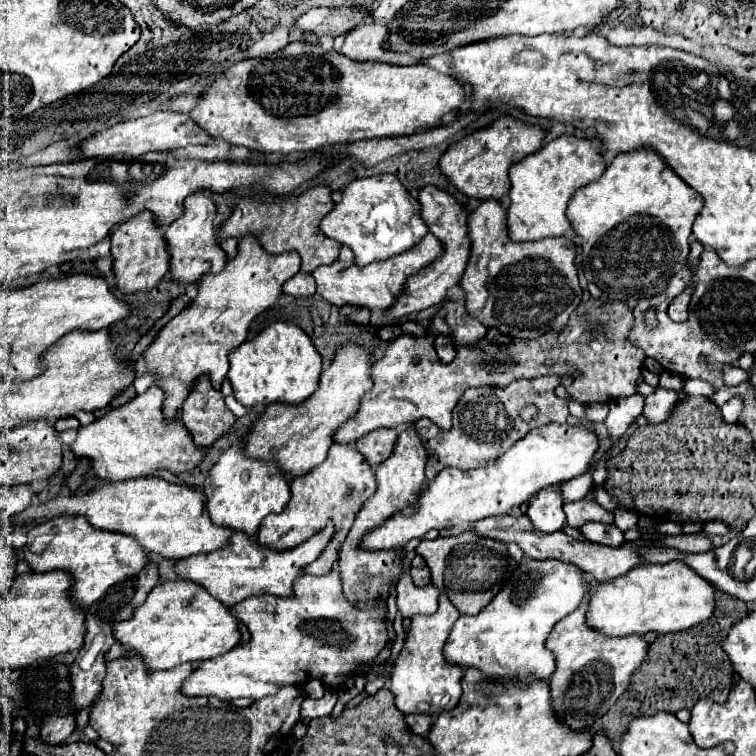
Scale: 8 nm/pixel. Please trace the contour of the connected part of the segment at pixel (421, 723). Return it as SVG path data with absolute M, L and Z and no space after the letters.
M406 715L406 723L408 723L408 727L410 727L414 733L424 735L424 737L430 733L432 721L434 721L432 715Z

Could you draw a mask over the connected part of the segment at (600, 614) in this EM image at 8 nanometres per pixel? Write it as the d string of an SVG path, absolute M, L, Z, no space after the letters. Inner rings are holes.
M670 561L664 565L654 565L654 563L642 563L636 567L636 571L630 571L628 575L622 575L620 579L612 579L608 583L602 583L598 589L590 591L590 611L586 615L588 625L608 633L612 637L622 637L622 635L644 635L650 631L656 633L676 633L690 629L694 625L700 625L704 621L710 621L716 609L716 589L712 583L708 583L704 577L700 577L692 567L680 561Z

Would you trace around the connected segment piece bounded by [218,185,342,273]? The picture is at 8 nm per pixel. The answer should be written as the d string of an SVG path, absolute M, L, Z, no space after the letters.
M316 185L304 191L302 195L294 197L244 197L240 203L234 207L230 219L224 223L222 231L218 233L218 241L226 237L242 237L246 233L254 233L260 237L262 247L268 253L284 253L284 251L298 251L302 257L302 267L300 271L312 273L320 265L330 265L340 251L340 243L326 237L320 231L320 221L332 211L334 199L332 199L332 189L328 185Z

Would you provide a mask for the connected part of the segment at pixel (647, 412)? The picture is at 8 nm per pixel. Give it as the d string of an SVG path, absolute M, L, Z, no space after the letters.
M658 387L652 395L645 396L644 399L643 416L650 423L662 423L664 419L668 419L672 407L678 401L678 395L672 389Z

